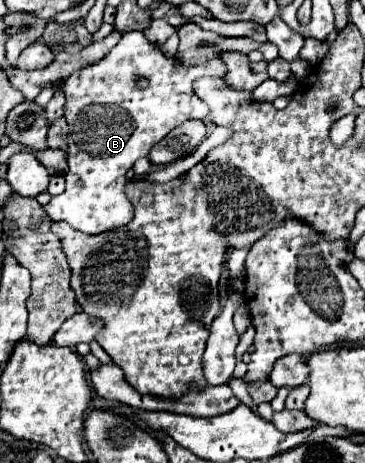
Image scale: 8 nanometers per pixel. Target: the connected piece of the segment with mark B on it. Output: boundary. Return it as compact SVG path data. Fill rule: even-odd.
M125 32L119 44L105 58L65 78L65 88L63 88L67 98L65 118L69 124L69 150L67 150L69 172L65 174L67 188L59 196L51 198L51 202L45 206L45 212L53 220L65 220L73 228L85 234L99 234L99 232L125 226L133 218L133 206L123 192L127 182L125 172L139 158L147 156L149 150L169 134L169 130L183 124L185 120L193 120L193 118L203 120L209 108L201 108L201 100L193 92L193 82L199 76L223 76L223 74L225 74L225 66L221 58L214 58L197 66L185 67L177 58L167 58L155 44L151 44L145 38L143 32ZM139 76L145 76L149 80L149 86L145 90L135 88L135 78Z

